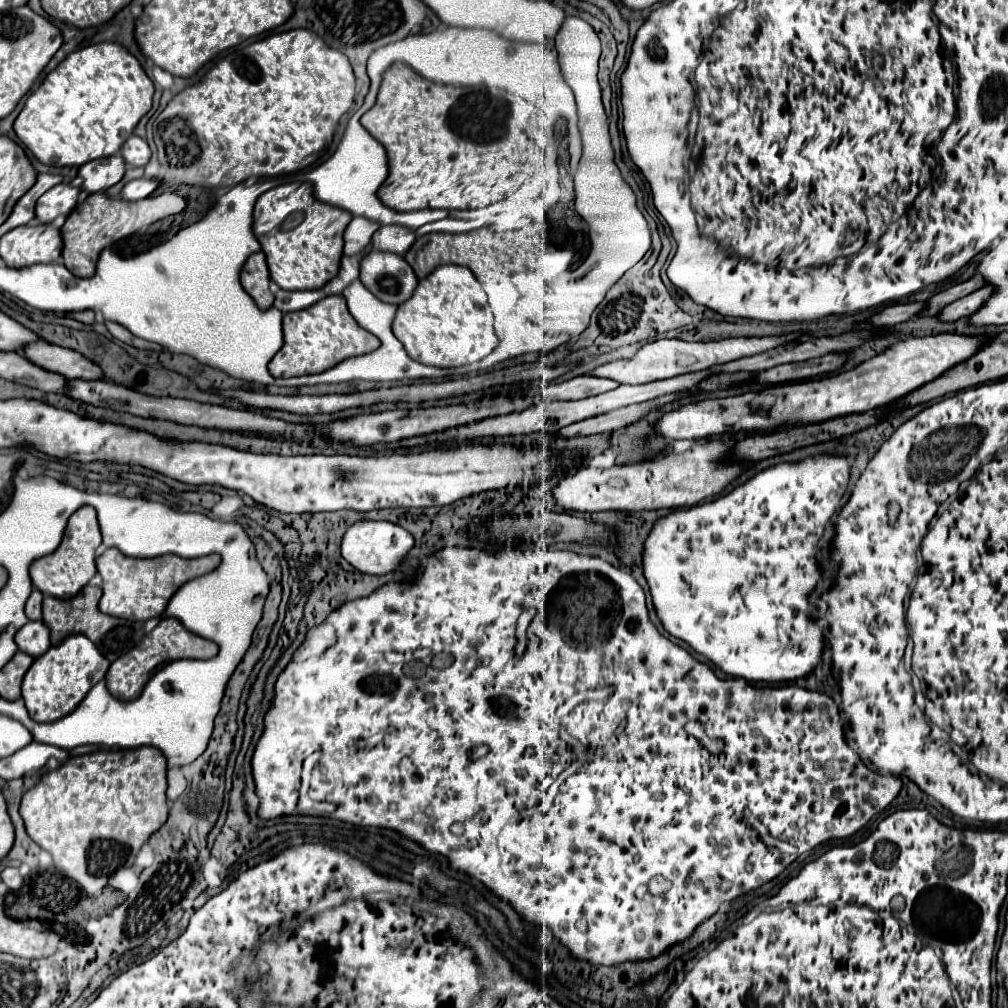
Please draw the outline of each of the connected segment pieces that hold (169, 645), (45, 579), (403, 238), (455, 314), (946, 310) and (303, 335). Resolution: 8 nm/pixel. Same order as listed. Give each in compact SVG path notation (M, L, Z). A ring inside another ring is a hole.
M163 617L159 621L159 625L143 637L139 647L131 649L127 655L123 655L111 663L111 667L105 675L107 689L117 699L137 699L157 667L161 667L169 661L177 661L177 659L211 659L217 655L217 651L219 651L217 643L207 641L207 639L187 631L179 619Z
M85 505L71 515L69 525L63 535L63 541L57 547L57 551L53 551L47 557L37 559L31 565L29 573L31 573L33 587L45 595L51 595L51 597L73 599L89 583L89 579L97 573L95 551L99 545L101 545L101 531L99 531L99 523L97 523L97 513L93 507Z
M385 225L375 231L373 249L405 255L413 245L413 241L415 241L415 231L401 225Z
M441 265L419 281L415 295L397 309L393 333L411 359L433 367L469 365L481 361L499 345L487 293L475 275L461 265Z
M983 287L983 289L977 289L949 305L945 305L939 313L939 321L943 323L951 323L951 321L957 321L961 317L967 317L967 313L975 311L975 307L979 307L979 303L983 303L983 299L987 299L987 295L991 295L991 287Z
M333 295L321 299L319 303L303 311L283 315L283 335L285 345L269 363L269 371L273 377L299 377L323 373L335 367L337 363L345 361L347 357L371 353L381 345L381 341L375 335L359 327L359 323L349 313L343 295Z

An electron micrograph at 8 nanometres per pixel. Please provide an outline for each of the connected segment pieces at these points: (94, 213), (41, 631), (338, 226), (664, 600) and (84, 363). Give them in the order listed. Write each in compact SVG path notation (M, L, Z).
M93 193L83 203L71 211L67 217L61 235L63 235L63 265L77 277L91 277L95 273L95 265L99 259L99 253L133 233L137 233L141 227L147 227L159 219L165 219L169 215L177 215L185 209L187 201L177 193L163 193L157 197L145 197L139 201L125 201L125 199L111 199L105 193Z
M29 621L29 623L25 623L25 627L21 627L17 631L15 643L23 653L27 653L31 657L39 657L51 647L49 629L43 621Z
M287 183L263 193L255 205L253 233L267 255L271 279L281 289L319 289L339 271L343 231L353 215L313 195L311 183Z
M821 455L821 457L813 457L813 459L809 457L795 465L781 463L777 467L769 467L769 469L757 473L745 485L729 491L727 495L721 495L703 505L693 505L689 509L677 509L677 511L669 513L667 517L661 517L645 541L643 565L645 565L645 579L651 589L653 605L655 605L655 611L657 611L663 627L669 633L675 631L677 633L675 637L689 643L697 653L701 653L703 657L713 661L723 673L727 673L731 677L743 677L747 681L775 683L775 681L791 681L791 679L809 675L821 661L821 649L823 649L823 641L821 641L823 631L821 631L819 623L815 623L811 619L809 601L807 601L811 587L819 581L819 567L815 561L817 541L823 535L823 525L827 523L827 519L831 519L835 509L841 505L841 497L847 491L847 483L849 483L849 469L851 469L849 459L831 457L831 455Z
M27 343L21 349L21 355L31 361L37 367L43 367L45 371L59 373L67 379L103 379L101 369L93 365L89 359L85 359L81 353L63 349L49 343Z

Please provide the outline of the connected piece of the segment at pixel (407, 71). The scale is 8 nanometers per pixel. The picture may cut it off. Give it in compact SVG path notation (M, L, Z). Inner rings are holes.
M393 63L385 75L383 75L383 83L377 95L377 103L361 117L363 127L385 145L387 155L389 155L389 177L385 179L385 183L379 189L379 199L395 209L395 211L417 211L417 209L479 209L479 207L487 207L491 203L497 203L501 199L505 199L507 195L515 193L523 183L527 183L531 179L531 175L535 173L535 163L539 161L539 147L535 145L533 137L529 131L525 131L525 127L521 129L521 125L517 125L511 119L511 97L501 91L501 89L489 89L489 87L451 87L451 85L439 85L433 83L429 79L423 79L419 73L415 73L411 67L403 65L403 63Z

